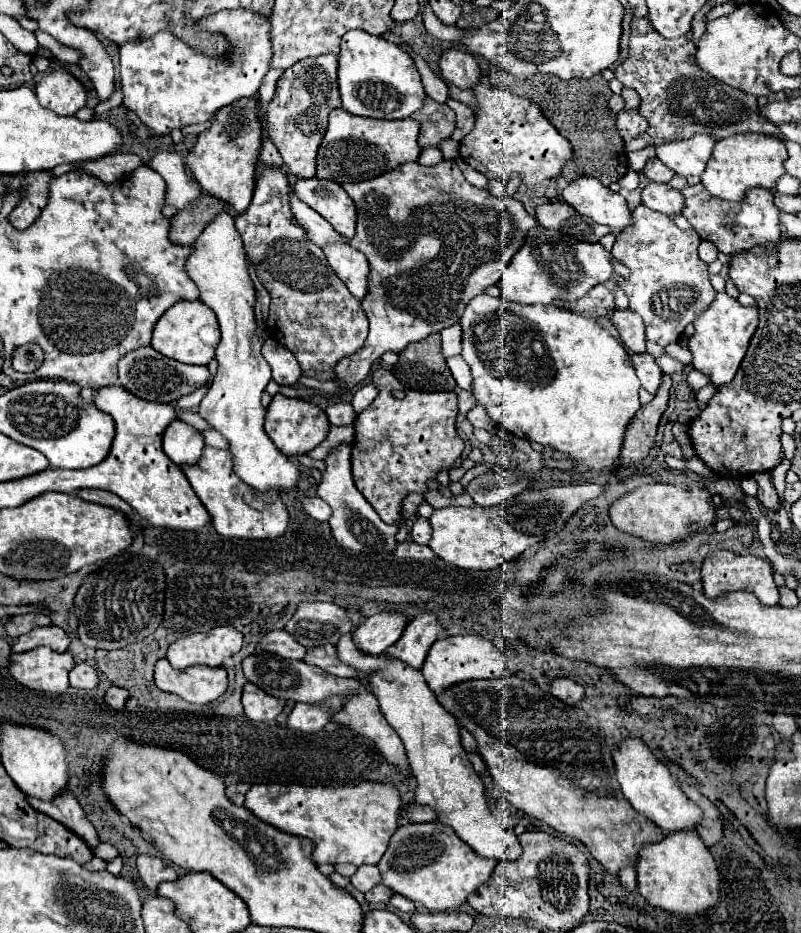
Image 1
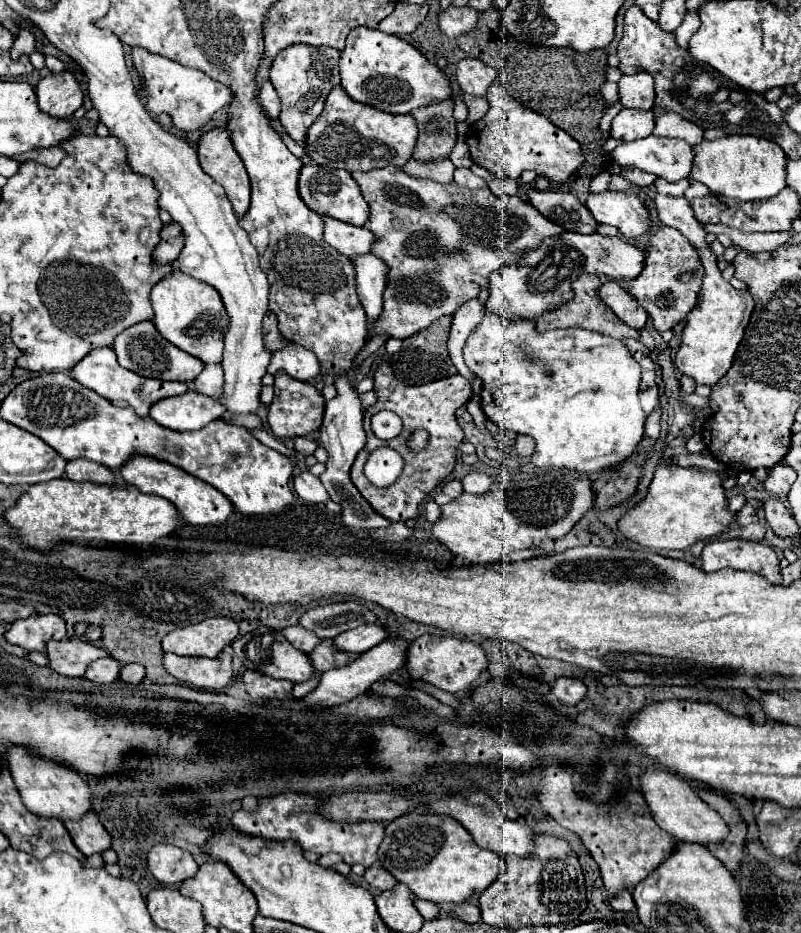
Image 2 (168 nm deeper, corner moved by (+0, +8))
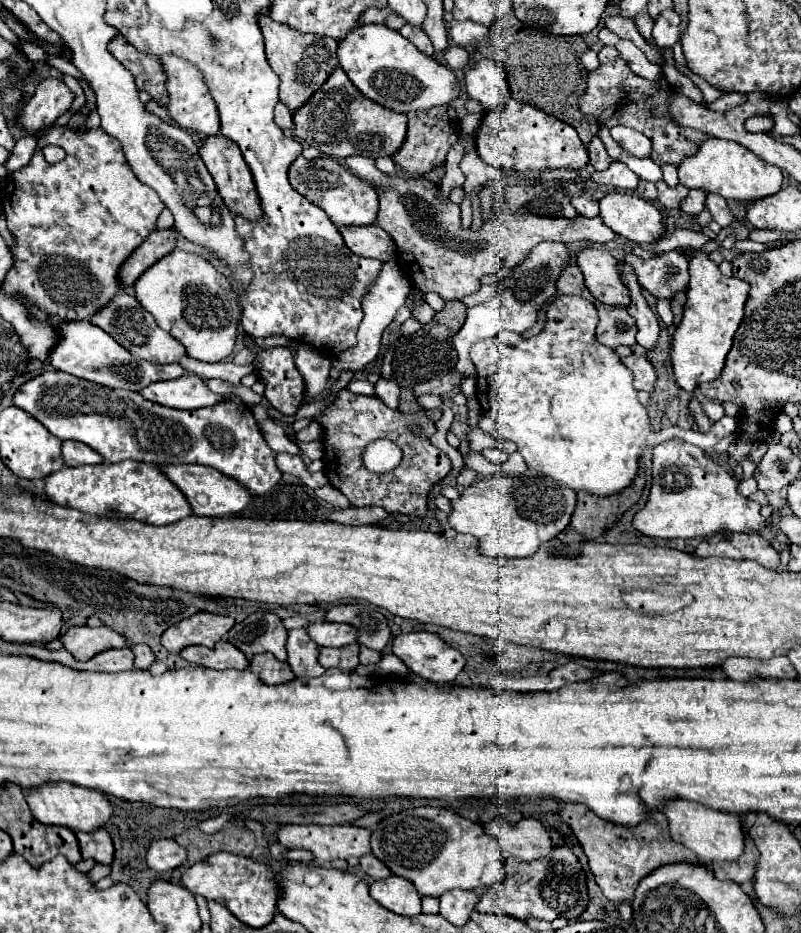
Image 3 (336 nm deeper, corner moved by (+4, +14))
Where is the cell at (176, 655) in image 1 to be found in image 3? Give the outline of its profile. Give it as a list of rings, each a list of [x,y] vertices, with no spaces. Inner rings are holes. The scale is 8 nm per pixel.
[[[198,612],[174,626],[170,626],[162,634],[162,646],[168,652],[180,652],[186,646],[198,644],[214,648],[214,644],[234,626],[234,618],[218,616],[210,612]]]

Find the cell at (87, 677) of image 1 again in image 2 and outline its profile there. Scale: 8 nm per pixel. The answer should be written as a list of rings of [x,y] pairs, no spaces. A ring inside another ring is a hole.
[[[100,658],[88,666],[84,678],[90,682],[96,682],[96,684],[110,684],[118,678],[120,668],[122,668],[122,664],[114,658]]]

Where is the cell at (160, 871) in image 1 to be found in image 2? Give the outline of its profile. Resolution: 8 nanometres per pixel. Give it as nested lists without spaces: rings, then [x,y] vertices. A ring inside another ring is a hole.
[[[156,844],[148,852],[148,870],[162,884],[180,884],[196,874],[198,864],[192,854],[172,844]]]

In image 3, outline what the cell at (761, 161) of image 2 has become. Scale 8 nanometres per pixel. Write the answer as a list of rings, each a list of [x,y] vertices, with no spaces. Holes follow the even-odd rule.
[[[720,138],[706,140],[694,156],[682,162],[678,174],[680,174],[680,184],[688,188],[700,188],[716,194],[722,192],[726,200],[740,200],[740,202],[754,202],[772,196],[782,188],[784,180],[782,170],[778,166],[764,162],[762,158],[758,158],[754,152],[740,146],[738,142],[720,140]]]

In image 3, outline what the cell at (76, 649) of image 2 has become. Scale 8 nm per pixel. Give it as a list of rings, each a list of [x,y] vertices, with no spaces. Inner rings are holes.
[[[74,626],[66,634],[62,634],[60,640],[62,640],[64,648],[70,650],[78,660],[90,660],[92,656],[96,656],[104,650],[130,646],[122,634],[118,634],[106,626],[98,626],[98,628]]]

